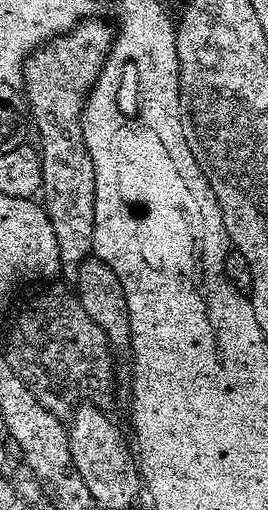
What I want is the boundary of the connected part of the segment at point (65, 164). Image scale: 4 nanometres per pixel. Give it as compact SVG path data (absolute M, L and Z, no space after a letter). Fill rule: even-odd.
M83 20L67 34L38 47L22 67L21 83L26 86L24 102L32 126L34 122L38 129L37 145L42 156L40 202L52 224L52 232L56 232L61 273L70 276L77 275L80 264L91 257L94 249L96 176L82 139L82 109L110 57L116 37L111 23L109 26L106 22L94 21Z

